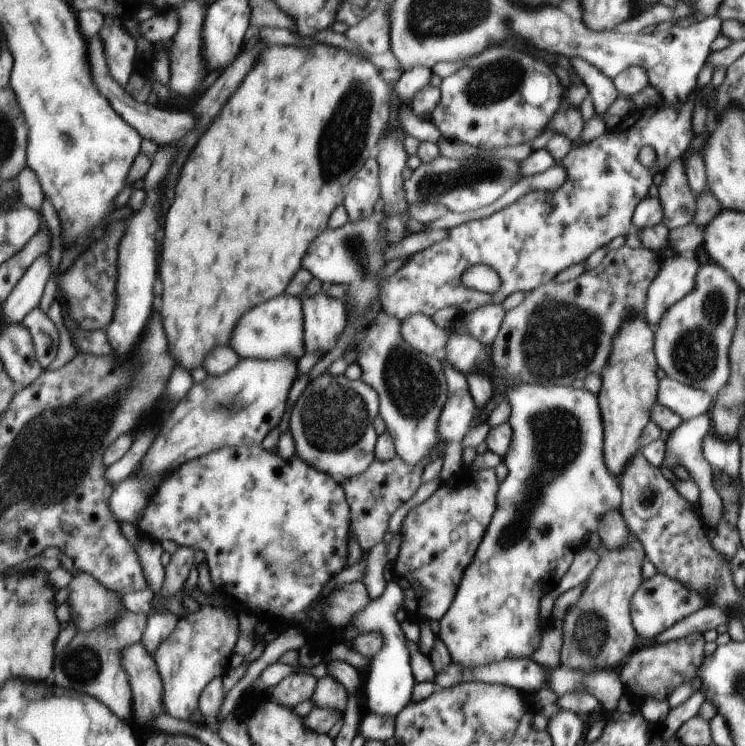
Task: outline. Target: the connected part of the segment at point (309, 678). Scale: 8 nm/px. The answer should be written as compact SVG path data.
M291 673L273 688L273 697L277 704L293 708L312 698L317 683L318 679L311 674Z

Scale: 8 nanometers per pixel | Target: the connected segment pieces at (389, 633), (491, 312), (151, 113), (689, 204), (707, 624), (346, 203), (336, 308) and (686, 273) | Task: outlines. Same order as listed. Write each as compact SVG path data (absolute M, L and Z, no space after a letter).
M391 580L386 584L381 595L376 599L371 599L369 604L365 604L365 608L353 620L353 624L357 628L361 628L363 632L376 630L382 636L381 648L375 656L371 657L373 662L367 668L367 672L371 672L371 676L367 676L362 682L366 709L364 713L395 718L397 712L409 704L415 680L411 676L411 668L409 668L409 650L407 650L406 638L401 632L400 623L395 620L395 612L401 608L401 602L403 602L403 592Z
M485 304L475 312L457 317L454 325L491 347L503 317L504 311L500 304Z
M97 36L91 40L91 48L95 48L95 76L99 76L99 88L103 88L103 92L107 92L107 98L111 100L111 104L115 104L115 110L117 110L117 112L123 112L123 118L125 118L129 124L135 124L135 128L139 128L139 134L141 134L143 138L151 138L151 140L155 140L155 142L159 142L159 144L173 144L173 142L177 142L177 140L187 138L187 136L195 130L199 118L197 118L191 110L187 110L187 112L165 110L165 108L157 108L157 106L153 106L153 104L141 104L141 102L137 102L137 100L135 100L123 86L119 86L117 80L111 76L111 72L109 72L109 68L107 68L107 62L105 62L105 54L103 54L103 42L101 42Z
M680 158L667 164L657 192L663 208L662 223L668 229L679 228L694 219L695 197L687 186L687 176Z
M710 606L709 608L701 608L693 615L687 616L681 622L677 622L673 627L667 628L657 636L653 636L650 643L655 645L665 644L665 642L671 642L671 640L677 640L684 636L689 636L693 632L703 633L711 628L716 628L719 624L723 624L729 620L727 618L727 610L721 608L721 606Z
M374 157L365 159L345 190L342 205L347 213L347 222L369 218L373 204L379 197L378 164Z
M325 292L301 298L305 315L306 352L329 354L346 325L343 303Z
M668 254L660 261L658 274L647 291L646 308L643 308L643 318L651 326L657 326L665 310L694 287L694 276L700 265L695 255L685 258L681 254Z

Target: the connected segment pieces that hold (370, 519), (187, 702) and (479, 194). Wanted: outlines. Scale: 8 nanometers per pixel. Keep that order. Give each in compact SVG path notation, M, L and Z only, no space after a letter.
M440 439L439 443L434 445L433 450L421 462L417 462L415 466L407 464L397 456L386 461L374 459L363 472L347 478L343 482L343 492L347 504L351 507L351 534L353 534L355 542L361 549L364 551L370 550L375 544L381 542L381 538L387 530L389 516L405 500L409 500L409 496L417 490L417 487L421 484L420 476L423 468L433 460L441 457L441 454L444 454L445 444L447 442Z
M203 606L199 612L185 616L175 632L161 642L154 659L163 676L163 708L179 720L191 720L199 710L201 692L217 678L225 676L231 664L235 644L239 640L239 620L213 606Z
M437 156L427 164L412 168L409 178L403 180L402 189L408 206L416 202L439 203L451 212L469 212L495 202L519 178L519 162L515 160L480 156L451 160Z

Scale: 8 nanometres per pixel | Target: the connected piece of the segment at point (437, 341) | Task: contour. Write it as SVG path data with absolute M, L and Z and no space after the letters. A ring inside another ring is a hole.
M411 314L399 321L399 334L404 340L425 356L436 358L441 356L451 329L435 326L430 317L422 314Z

